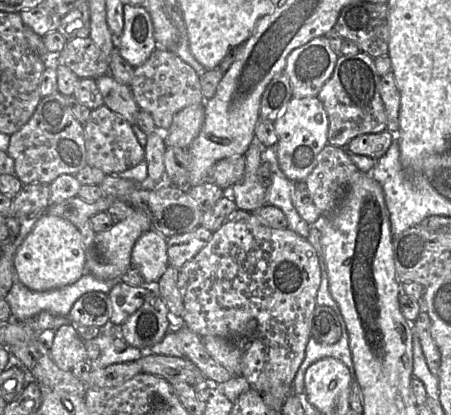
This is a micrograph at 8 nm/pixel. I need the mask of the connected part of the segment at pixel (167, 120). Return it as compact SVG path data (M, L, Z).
M157 47L145 63L134 68L129 88L140 109L152 116L162 133L170 128L176 113L188 106L205 102L199 76L172 49Z

